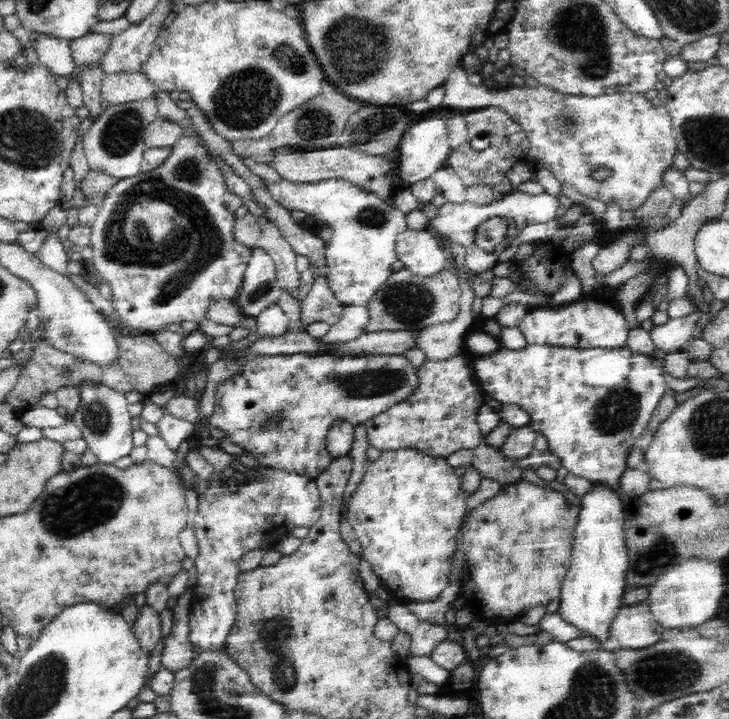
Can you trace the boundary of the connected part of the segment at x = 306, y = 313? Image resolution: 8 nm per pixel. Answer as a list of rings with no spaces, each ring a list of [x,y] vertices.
[[[310,266],[310,270],[313,270],[315,280],[310,292],[300,301],[301,324],[306,327],[312,322],[326,322],[332,326],[342,316],[345,306],[336,300],[320,269]]]

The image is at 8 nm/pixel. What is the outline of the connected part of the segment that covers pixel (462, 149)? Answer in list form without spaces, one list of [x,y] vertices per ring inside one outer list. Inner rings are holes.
[[[489,106],[480,110],[466,112],[466,125],[463,143],[458,147],[453,146],[449,154],[447,167],[452,168],[454,173],[460,178],[464,187],[472,187],[476,184],[484,184],[493,190],[493,193],[506,195],[515,190],[515,186],[507,178],[506,172],[516,164],[528,163],[530,142],[528,134],[522,129],[506,111]],[[474,136],[484,136],[490,141],[490,146],[484,150],[474,150],[470,140]]]

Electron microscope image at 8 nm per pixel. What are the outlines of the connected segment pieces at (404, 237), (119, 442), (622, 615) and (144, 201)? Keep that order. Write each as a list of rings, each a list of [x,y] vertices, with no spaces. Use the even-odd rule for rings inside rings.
[[[409,228],[401,232],[397,236],[395,253],[397,260],[400,260],[404,265],[404,269],[420,277],[433,276],[447,267],[446,255],[438,246],[436,237],[426,230],[412,230]]]
[[[92,381],[79,386],[80,404],[74,412],[72,422],[80,428],[87,448],[97,456],[98,462],[113,465],[122,456],[129,455],[135,447],[132,442],[132,416],[129,412],[129,402],[124,393],[108,386],[97,385]]]
[[[641,600],[639,603],[622,607],[612,622],[609,646],[618,649],[644,649],[653,646],[663,638],[665,629],[655,620],[652,615],[650,603]]]
[[[184,134],[174,147],[171,148],[171,154],[164,163],[160,164],[155,170],[146,171],[134,176],[134,178],[118,179],[117,184],[108,190],[105,197],[99,201],[99,210],[97,218],[91,224],[91,247],[93,248],[93,257],[88,266],[94,276],[104,276],[108,280],[111,287],[112,308],[118,314],[118,318],[122,320],[124,326],[127,326],[127,331],[132,335],[144,334],[154,336],[162,330],[168,330],[168,324],[181,324],[184,320],[190,322],[201,323],[207,316],[208,306],[212,306],[212,302],[217,299],[227,299],[234,301],[238,296],[238,290],[242,287],[243,277],[253,252],[253,248],[246,246],[232,237],[232,228],[234,222],[234,214],[228,211],[225,204],[225,195],[227,190],[226,176],[218,167],[216,159],[208,155],[206,149],[200,147],[196,141],[192,140],[191,134]]]

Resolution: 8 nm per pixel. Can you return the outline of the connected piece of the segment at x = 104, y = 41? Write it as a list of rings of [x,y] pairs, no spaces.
[[[88,33],[70,43],[72,60],[76,66],[88,66],[89,63],[100,62],[111,47],[112,35],[103,33]]]

